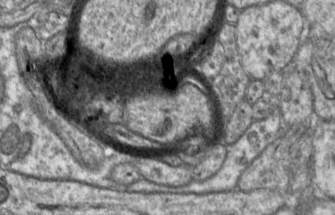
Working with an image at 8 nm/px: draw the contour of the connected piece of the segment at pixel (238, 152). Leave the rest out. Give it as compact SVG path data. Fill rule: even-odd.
M280 111L278 113L271 113L269 117L263 120L254 120L249 128L234 144L227 145L227 156L220 170L212 177L204 181L192 180L187 185L181 187L171 187L156 184L154 182L141 178L137 182L126 186L125 191L138 193L208 194L235 190L237 189L237 184L242 173L268 145L274 142L282 134L283 129L284 124Z

